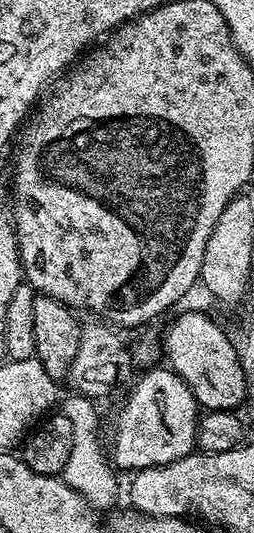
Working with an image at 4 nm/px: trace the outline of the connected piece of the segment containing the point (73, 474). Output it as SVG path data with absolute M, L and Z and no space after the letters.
M74 395L61 407L61 413L67 416L73 425L73 447L69 459L61 474L63 481L77 495L81 495L96 511L107 509L119 493L119 481L112 462L105 454L105 447L99 443L99 413L95 410L96 402L84 395Z

